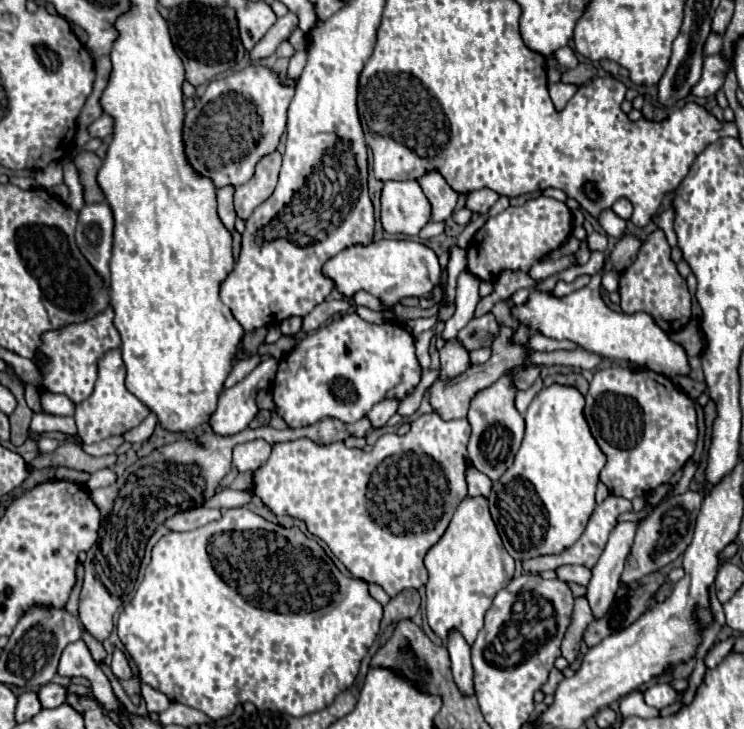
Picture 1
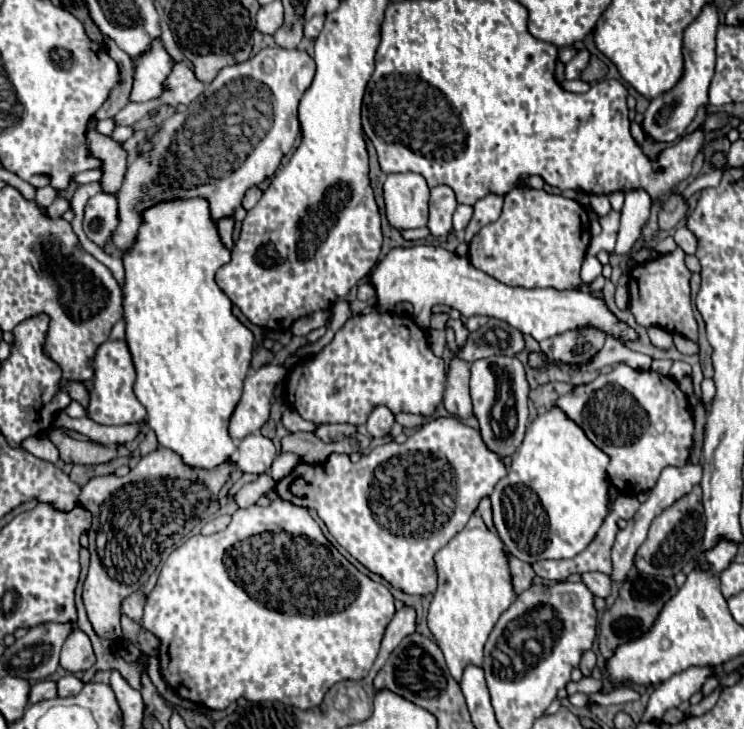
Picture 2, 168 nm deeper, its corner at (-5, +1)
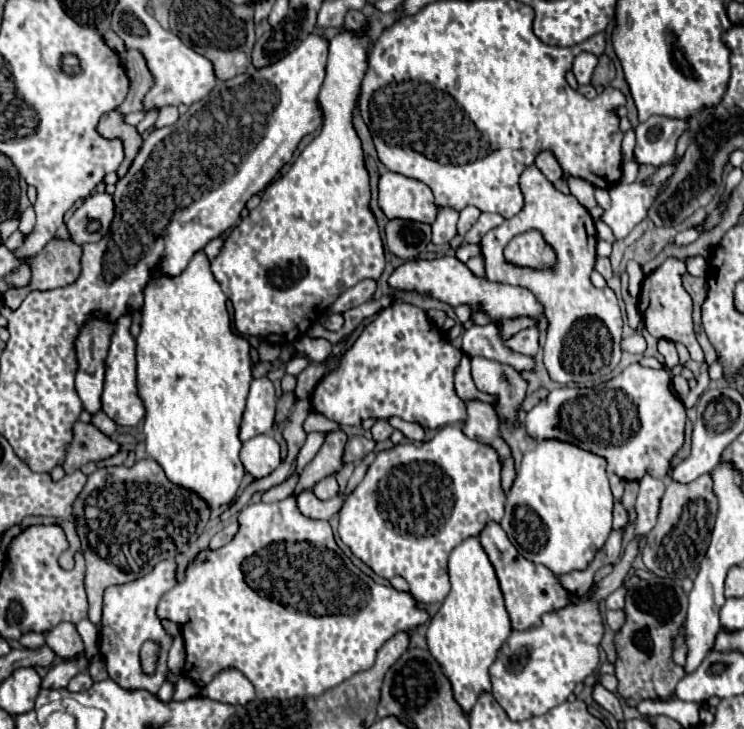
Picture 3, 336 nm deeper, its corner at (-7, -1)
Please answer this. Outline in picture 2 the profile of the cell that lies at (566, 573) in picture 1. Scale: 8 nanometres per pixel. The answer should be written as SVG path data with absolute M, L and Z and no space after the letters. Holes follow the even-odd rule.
M583 573L583 583L597 595L607 599L611 595L611 577L605 573Z

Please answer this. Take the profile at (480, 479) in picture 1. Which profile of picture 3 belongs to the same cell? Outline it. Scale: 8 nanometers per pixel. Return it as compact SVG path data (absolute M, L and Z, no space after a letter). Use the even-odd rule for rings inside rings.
M495 521L487 523L479 535L479 541L497 571L497 579L499 579L499 585L501 585L501 591L505 597L505 607L509 611L513 629L527 629L531 625L539 625L539 617L543 613L561 609L563 605L569 603L569 595L559 585L557 577L545 565L535 565L535 563L523 559L517 553L517 549L511 545L511 541L507 539L507 535L503 533L499 523L495 523Z

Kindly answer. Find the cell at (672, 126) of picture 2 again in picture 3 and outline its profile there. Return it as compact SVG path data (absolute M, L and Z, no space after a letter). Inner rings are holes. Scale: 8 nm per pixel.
M653 115L647 121L639 123L635 129L637 163L649 163L649 165L669 163L675 155L679 137L687 129L689 129L687 119L671 119L663 115Z

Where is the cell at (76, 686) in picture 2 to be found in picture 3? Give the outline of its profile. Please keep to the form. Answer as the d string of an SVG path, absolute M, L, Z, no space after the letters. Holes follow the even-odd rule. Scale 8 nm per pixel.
M77 673L71 681L69 681L69 685L67 685L67 691L69 693L77 693L77 691L85 691L85 689L89 689L93 685L93 681L91 681L91 677L89 677L89 673Z

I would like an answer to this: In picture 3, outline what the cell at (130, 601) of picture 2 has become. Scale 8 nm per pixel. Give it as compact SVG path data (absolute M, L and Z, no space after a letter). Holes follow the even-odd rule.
M161 561L159 565L155 565L155 569L147 575L141 577L139 581L133 581L131 585L115 585L109 587L105 593L105 605L103 605L103 619L101 619L101 655L105 657L107 663L107 673L111 667L111 679L123 687L125 691L149 691L149 693L157 693L157 689L165 683L167 679L167 651L171 647L171 637L165 633L161 621L155 617L155 607L159 603L159 599L163 597L163 593L167 593L173 585L175 585L175 563L173 561ZM145 641L155 641L159 645L159 655L157 655L157 669L155 673L145 673L143 665L141 665L141 645Z

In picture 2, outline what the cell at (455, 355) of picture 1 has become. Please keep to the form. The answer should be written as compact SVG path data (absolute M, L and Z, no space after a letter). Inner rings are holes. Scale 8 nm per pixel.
M453 357L449 371L447 371L447 389L443 405L449 411L449 415L457 419L467 419L473 415L473 405L469 397L469 363Z

